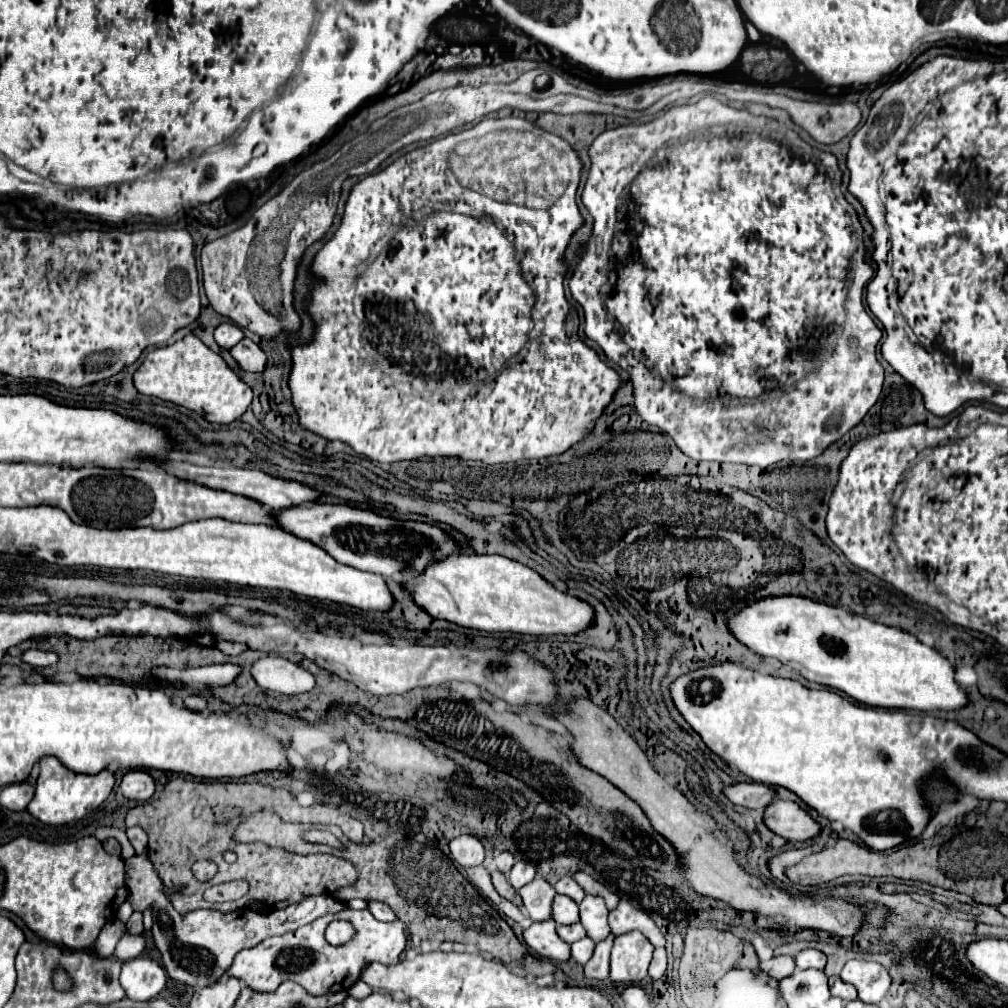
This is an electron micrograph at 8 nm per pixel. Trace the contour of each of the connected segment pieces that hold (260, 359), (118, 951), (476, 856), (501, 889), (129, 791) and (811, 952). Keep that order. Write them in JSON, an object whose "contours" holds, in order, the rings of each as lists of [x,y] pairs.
{"contours":[[[[247,337],[231,349],[231,355],[243,371],[263,373],[265,367],[267,367],[267,355],[261,351],[261,347],[257,343],[253,343]]],[[[125,933],[125,935],[119,939],[119,943],[117,943],[117,947],[115,947],[113,957],[115,957],[115,959],[119,959],[121,963],[125,963],[125,961],[131,961],[131,959],[139,957],[143,949],[145,949],[145,939],[143,939],[141,935]]],[[[459,835],[449,843],[449,847],[451,847],[453,859],[465,869],[481,865],[485,859],[485,849],[481,841],[473,835]]],[[[491,871],[491,879],[493,879],[493,885],[495,885],[495,889],[497,889],[497,893],[499,893],[501,897],[509,899],[509,901],[515,903],[517,907],[523,907],[519,893],[509,885],[509,881],[507,881],[507,877],[505,877],[503,873],[499,873],[499,871]]],[[[131,769],[121,781],[121,793],[133,801],[147,801],[155,793],[155,781],[145,769]]],[[[805,949],[795,957],[797,969],[819,969],[823,971],[827,965],[827,957],[817,949]]]]}

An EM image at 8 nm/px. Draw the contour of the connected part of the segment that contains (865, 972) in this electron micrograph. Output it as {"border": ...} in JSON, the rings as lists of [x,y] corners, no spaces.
{"border":[[[849,961],[841,971],[841,979],[857,987],[861,1001],[875,1005],[885,997],[891,985],[887,969],[871,961]]]}

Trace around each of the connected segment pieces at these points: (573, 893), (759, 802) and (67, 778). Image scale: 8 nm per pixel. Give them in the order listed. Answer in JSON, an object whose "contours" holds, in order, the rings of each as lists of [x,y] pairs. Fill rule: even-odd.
{"contours":[[[[563,877],[563,879],[559,879],[557,885],[555,885],[555,891],[561,893],[561,895],[571,897],[575,903],[581,903],[583,897],[585,897],[585,891],[579,887],[579,883],[577,883],[573,877]]],[[[733,783],[723,787],[723,795],[733,803],[747,809],[765,809],[775,799],[771,787],[763,783]]],[[[41,757],[41,775],[35,785],[35,797],[29,803],[29,813],[49,825],[65,825],[81,819],[87,811],[97,809],[111,793],[115,785],[115,775],[109,769],[99,771],[97,775],[73,773],[57,757]]]]}

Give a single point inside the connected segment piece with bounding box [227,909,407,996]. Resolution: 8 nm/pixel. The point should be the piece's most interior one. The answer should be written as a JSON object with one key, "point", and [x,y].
{"point":[304,956]}

